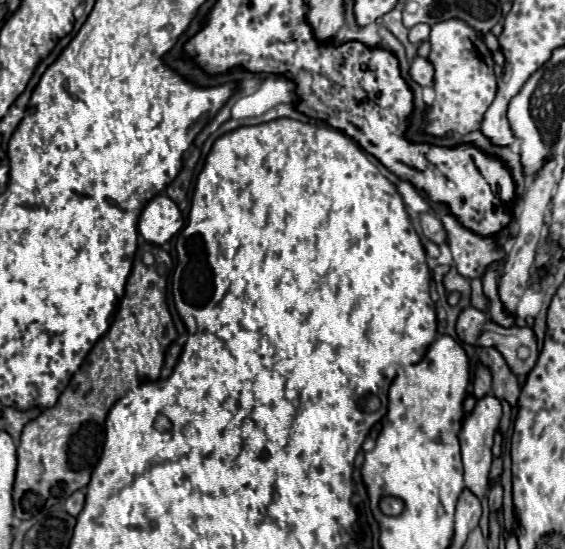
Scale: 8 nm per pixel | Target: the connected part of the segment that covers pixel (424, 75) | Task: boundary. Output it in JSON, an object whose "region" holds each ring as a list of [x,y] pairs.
{"region":[[[414,58],[410,62],[410,78],[420,84],[420,86],[432,86],[432,76],[434,76],[434,70],[430,66],[430,62],[426,62],[426,58]]]}

